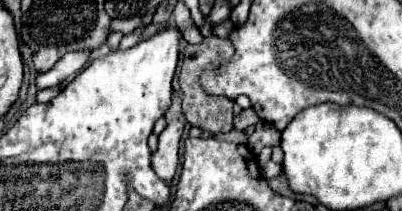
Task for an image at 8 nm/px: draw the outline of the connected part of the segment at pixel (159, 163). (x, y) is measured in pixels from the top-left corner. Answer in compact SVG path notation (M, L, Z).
M171 121L159 135L157 151L151 157L151 167L163 181L173 179L177 171L181 133L183 133L183 121Z

